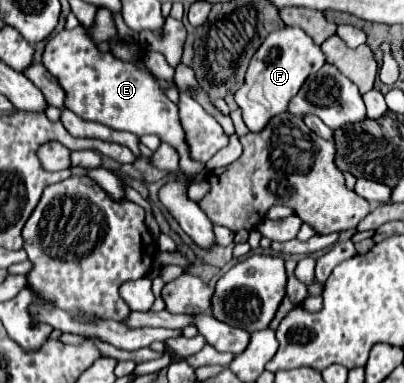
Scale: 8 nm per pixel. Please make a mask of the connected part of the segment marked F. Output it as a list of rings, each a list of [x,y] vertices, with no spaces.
[[[286,26],[282,30],[272,32],[252,56],[246,72],[246,80],[234,94],[248,130],[260,132],[270,118],[286,112],[290,98],[298,92],[304,80],[312,72],[318,72],[325,63],[326,57],[320,46],[314,44],[304,30],[296,26]]]

